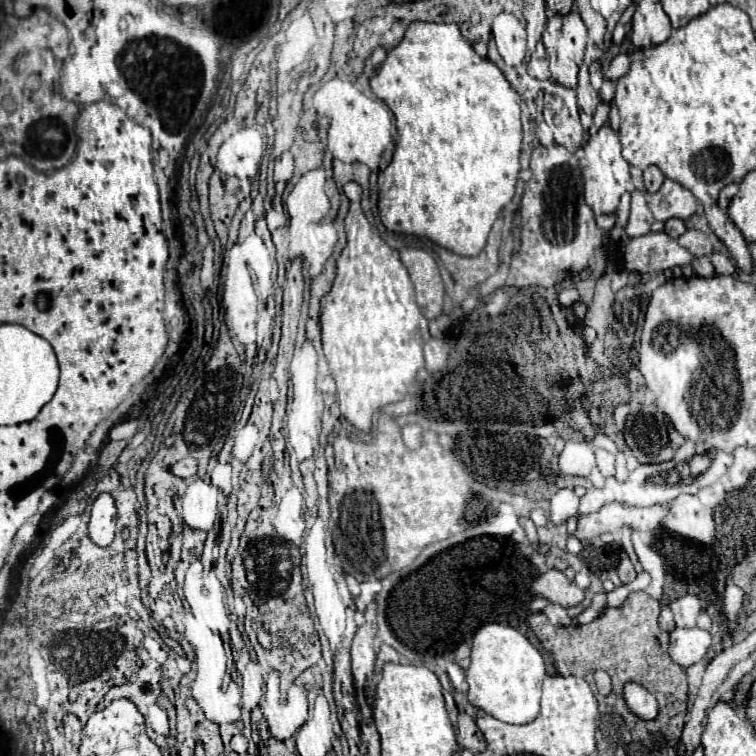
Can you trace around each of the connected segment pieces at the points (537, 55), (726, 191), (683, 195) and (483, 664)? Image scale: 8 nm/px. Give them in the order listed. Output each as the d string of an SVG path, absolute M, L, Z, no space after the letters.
M539 42L535 52L531 54L529 62L527 62L527 72L537 78L537 80L547 80L551 78L551 72L549 72L549 62L547 62L547 54L545 54L545 48L543 44Z
M727 184L721 192L719 192L719 208L721 210L727 210L727 206L729 206L729 200L735 196L735 192L739 190L739 186L737 184Z
M665 178L659 192L649 194L647 202L649 202L649 210L653 212L655 220L661 220L661 222L669 218L685 220L697 208L697 198L687 188L683 188L679 182L671 178Z
M499 622L481 626L475 632L475 636L465 638L465 640L471 643L471 664L465 672L465 678L469 684L469 702L507 724L527 724L535 720L539 714L541 684L545 678L545 662L543 662L541 652L521 632L517 632L509 624L499 624Z

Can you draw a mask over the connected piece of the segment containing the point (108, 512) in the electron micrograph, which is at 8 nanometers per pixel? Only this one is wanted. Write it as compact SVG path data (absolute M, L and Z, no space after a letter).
M101 494L91 508L89 538L97 546L109 546L115 536L115 520L117 520L117 512L111 494Z

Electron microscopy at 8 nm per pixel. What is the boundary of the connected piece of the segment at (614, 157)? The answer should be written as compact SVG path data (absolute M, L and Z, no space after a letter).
M609 124L601 126L597 134L587 140L583 150L585 150L585 156L579 160L579 164L581 164L583 178L585 178L585 202L593 208L595 214L613 212L619 204L621 194L625 194L631 188L629 186L629 178L631 178L629 164L621 156L621 144L619 144L617 132Z

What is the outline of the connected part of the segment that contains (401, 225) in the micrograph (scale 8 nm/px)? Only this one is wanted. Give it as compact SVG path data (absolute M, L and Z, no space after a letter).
M413 22L403 40L387 54L385 62L379 66L379 70L371 76L371 90L375 96L379 96L395 114L397 122L397 138L395 138L395 154L391 164L379 174L379 218L383 226L397 234L415 234L433 240L435 244L459 254L459 256L477 256L483 250L483 244L487 242L487 236L491 232L493 222L497 220L499 212L505 204L511 202L515 194L515 184L519 176L519 150L521 150L521 98L519 94L509 86L503 72L487 58L481 58L473 46L461 36L461 30L457 24L435 24L435 22Z

